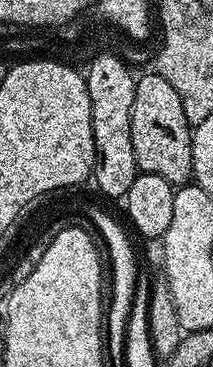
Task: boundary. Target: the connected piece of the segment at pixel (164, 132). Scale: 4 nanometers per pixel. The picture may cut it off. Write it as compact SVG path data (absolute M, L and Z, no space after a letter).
M150 70L136 81L130 142L141 173L156 174L173 186L183 186L192 180L192 128L182 110L178 90L174 90L156 70Z

